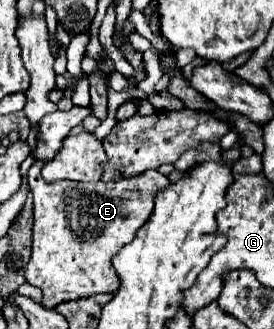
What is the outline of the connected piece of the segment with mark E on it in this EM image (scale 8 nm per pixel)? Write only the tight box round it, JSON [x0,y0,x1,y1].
[23,162,169,308]

